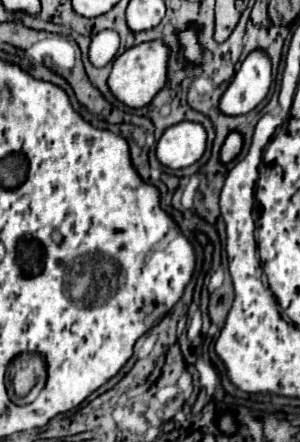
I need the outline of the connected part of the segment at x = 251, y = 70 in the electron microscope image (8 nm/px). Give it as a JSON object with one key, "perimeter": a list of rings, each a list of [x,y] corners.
{"perimeter":[[[264,52],[248,54],[242,68],[234,74],[230,86],[220,98],[220,112],[226,116],[240,116],[254,110],[268,94],[272,84],[270,60]]]}

